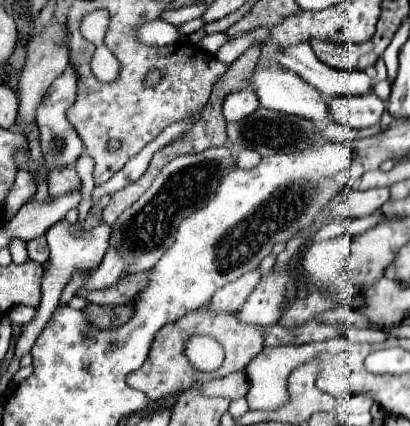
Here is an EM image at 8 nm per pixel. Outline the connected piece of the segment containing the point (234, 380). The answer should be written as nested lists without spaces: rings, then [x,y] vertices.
[[[235,372],[222,379],[209,379],[209,381],[195,383],[195,385],[191,385],[191,389],[199,389],[201,393],[211,395],[211,397],[238,399],[246,396],[249,383],[243,372]]]

